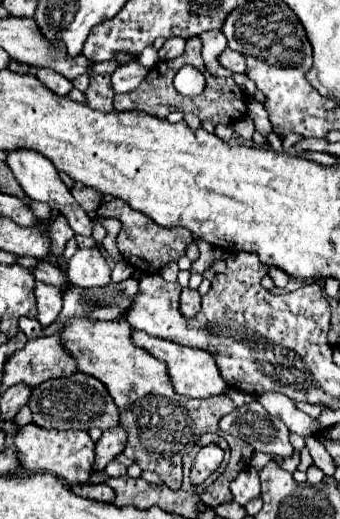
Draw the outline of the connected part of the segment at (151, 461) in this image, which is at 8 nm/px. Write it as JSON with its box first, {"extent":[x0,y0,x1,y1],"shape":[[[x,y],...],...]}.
{"extent":[58,319,236,489],"shape":[[[72,319],[58,331],[64,349],[76,359],[78,371],[102,381],[120,409],[120,425],[128,433],[124,455],[136,459],[144,471],[154,471],[172,489],[182,485],[182,457],[188,455],[206,431],[220,433],[218,421],[232,413],[236,405],[226,397],[192,399],[178,395],[168,379],[164,361],[132,345],[132,327],[126,321]]]}

